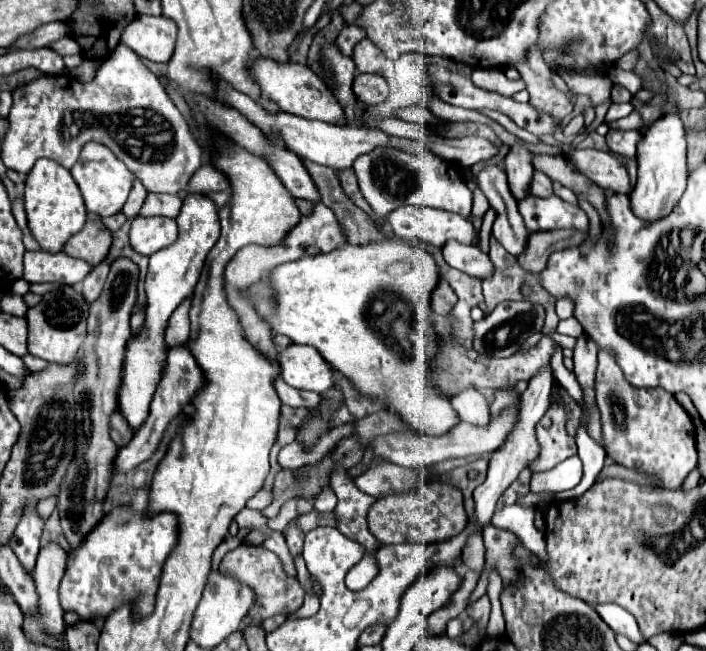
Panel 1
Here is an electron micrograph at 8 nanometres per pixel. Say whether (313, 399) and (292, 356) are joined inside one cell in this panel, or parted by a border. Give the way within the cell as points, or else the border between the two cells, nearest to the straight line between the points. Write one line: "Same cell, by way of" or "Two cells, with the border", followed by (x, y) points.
Two cells, with the border (279, 375), (285, 383), (295, 387), (295, 389), (314, 391), (320, 394)

